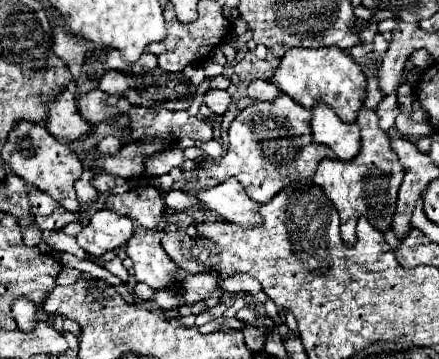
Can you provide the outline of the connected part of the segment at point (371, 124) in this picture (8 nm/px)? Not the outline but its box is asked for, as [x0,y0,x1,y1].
[313,108,403,246]

